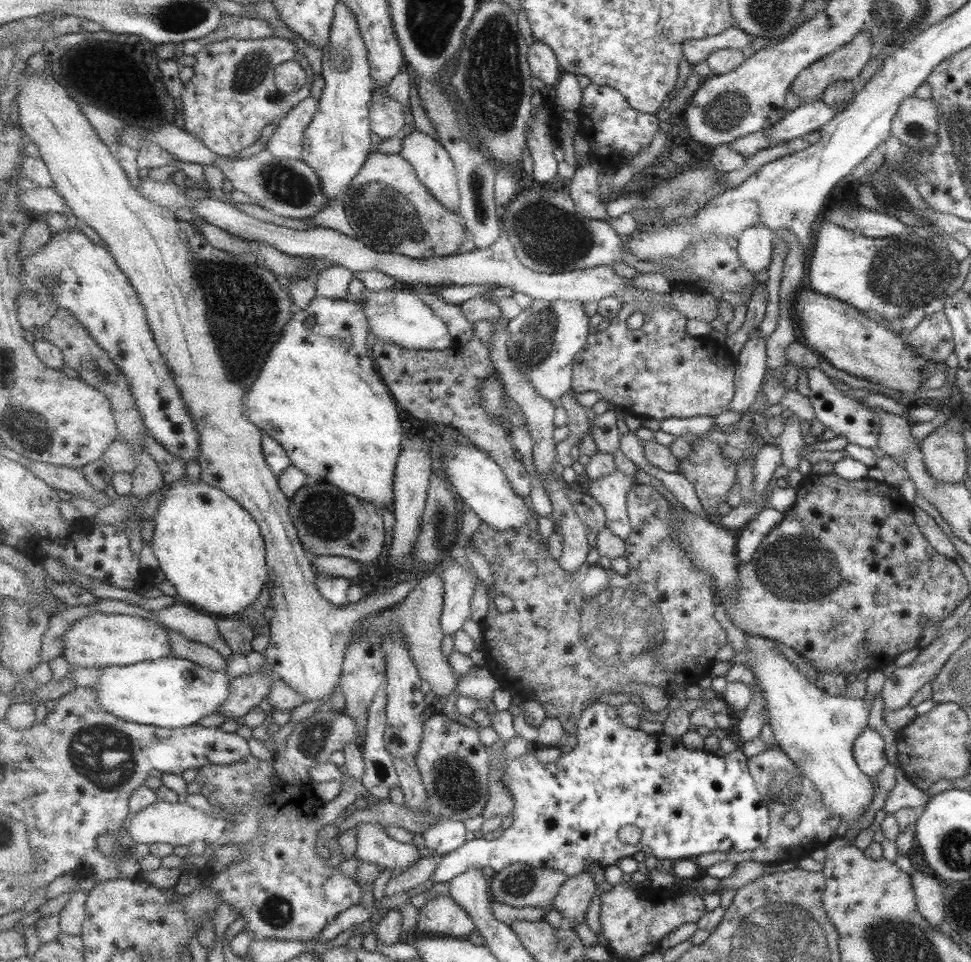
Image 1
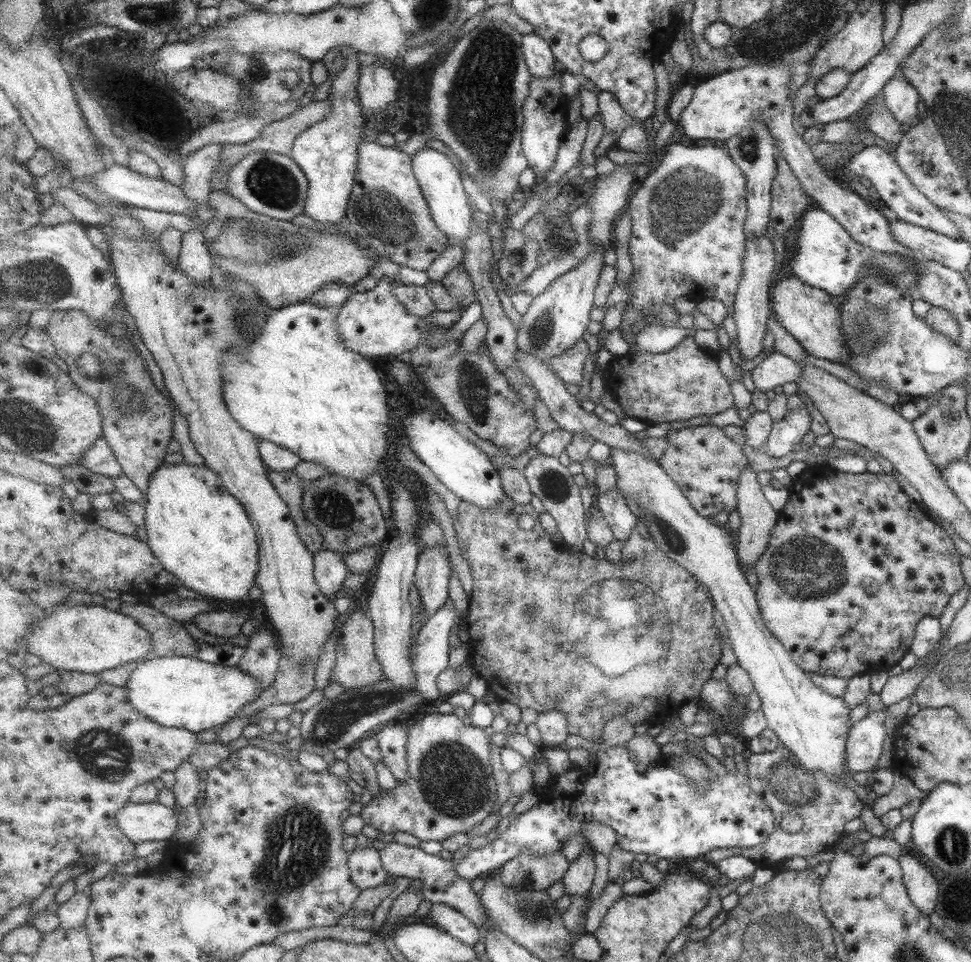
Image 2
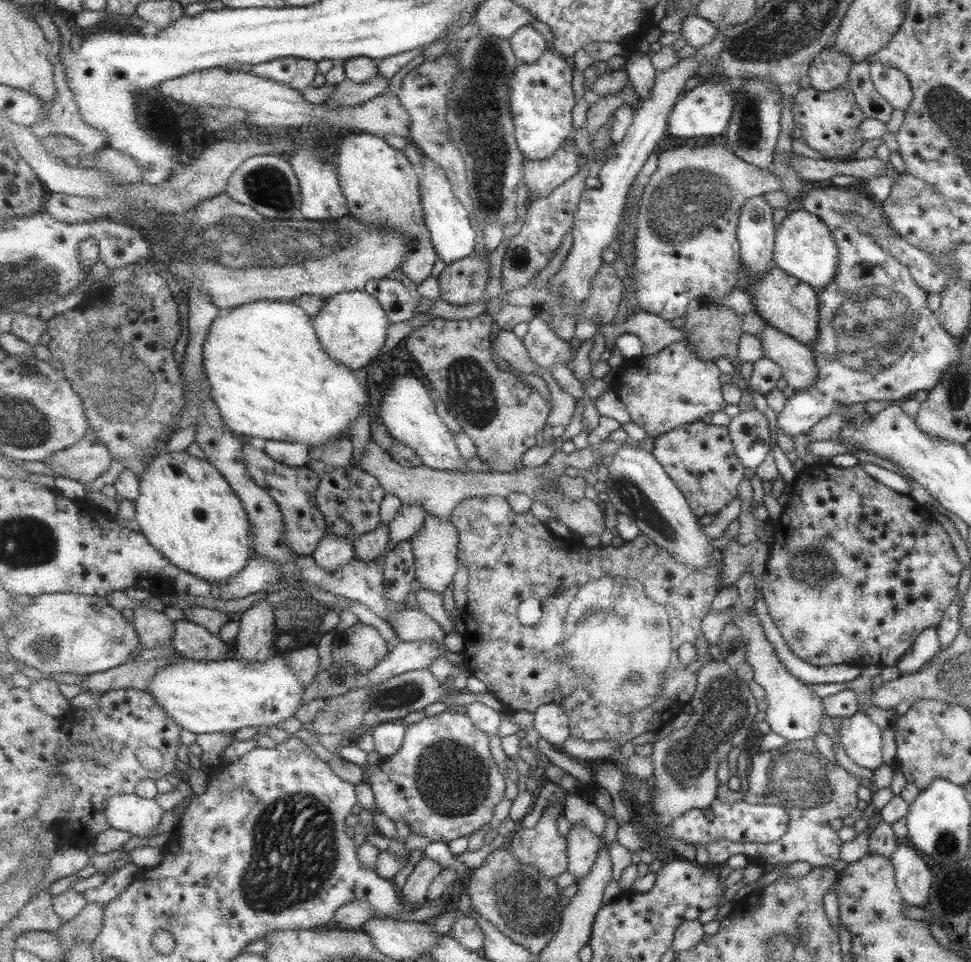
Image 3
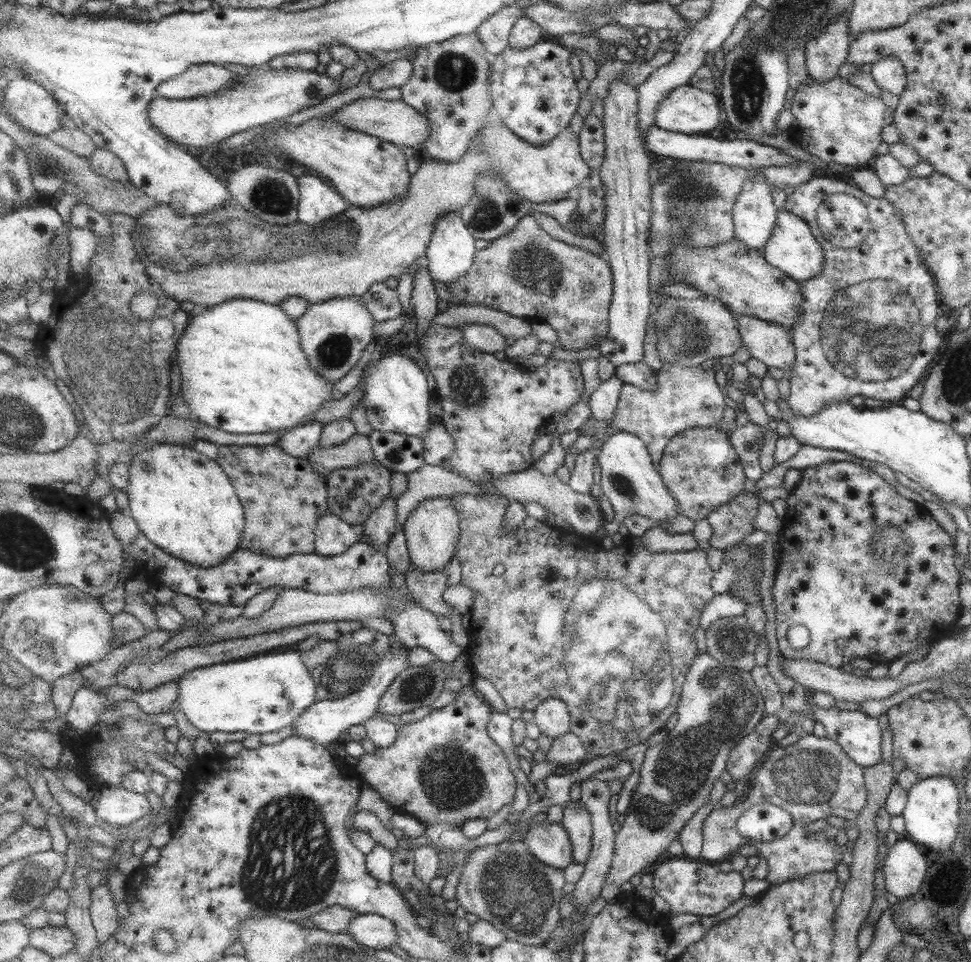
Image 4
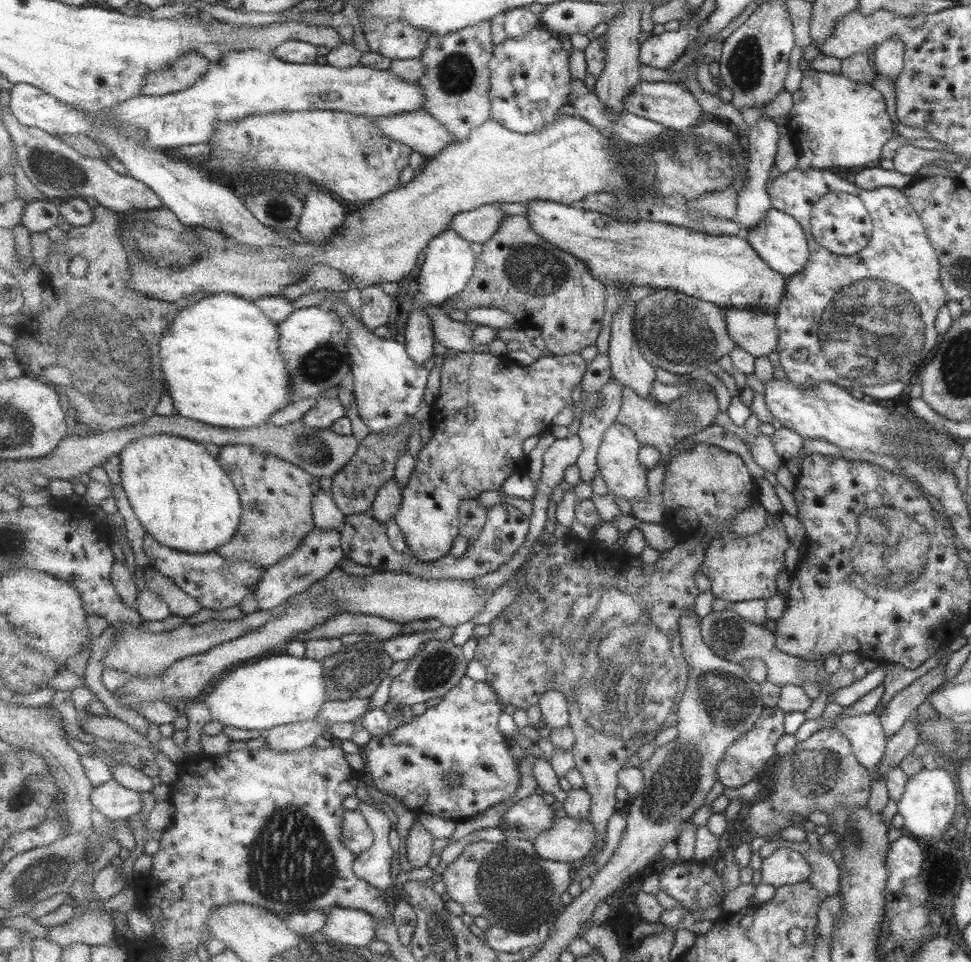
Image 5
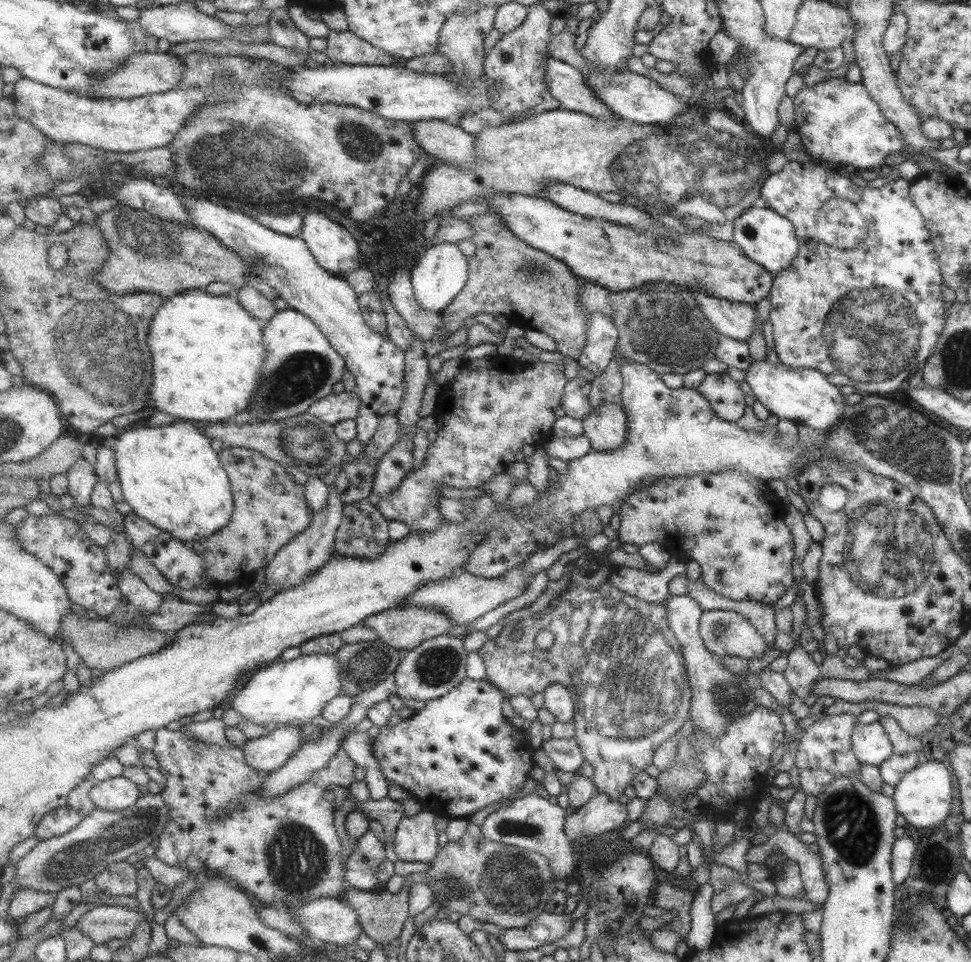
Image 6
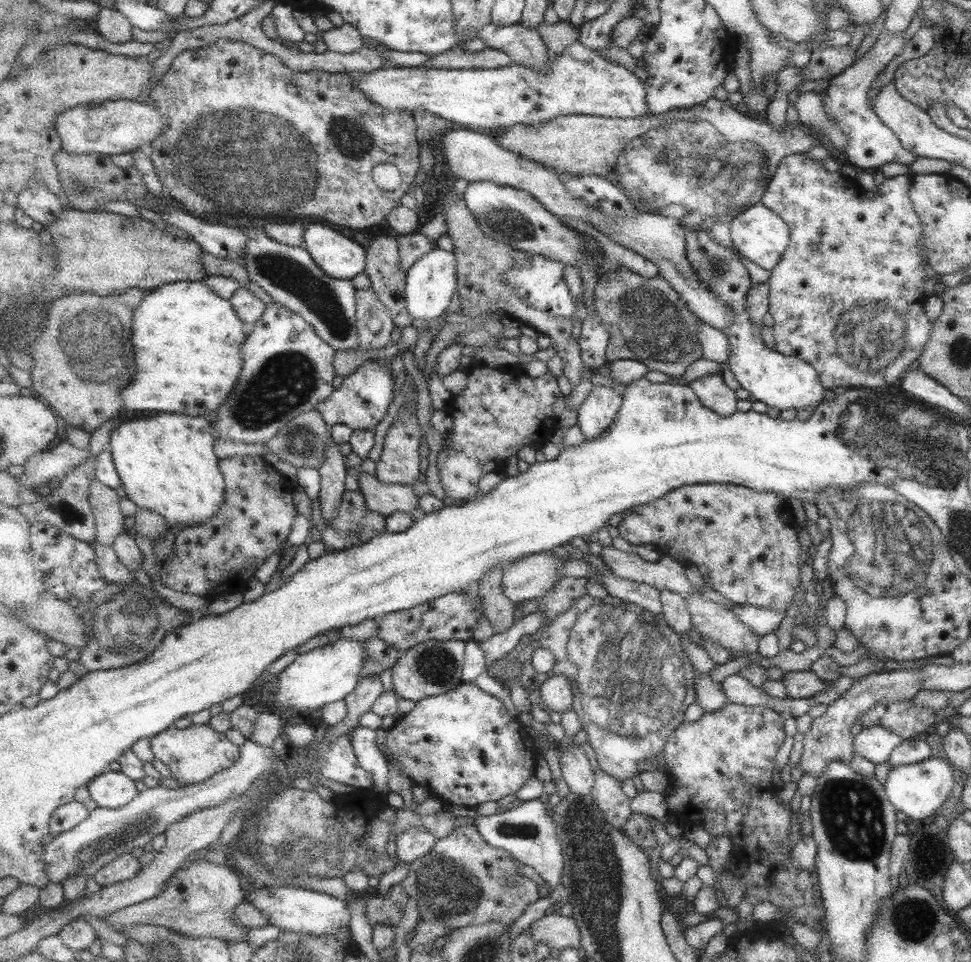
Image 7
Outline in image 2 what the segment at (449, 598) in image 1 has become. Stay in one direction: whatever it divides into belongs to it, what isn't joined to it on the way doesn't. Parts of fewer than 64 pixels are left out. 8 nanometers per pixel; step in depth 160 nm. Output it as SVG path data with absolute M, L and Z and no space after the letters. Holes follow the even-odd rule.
M449 600L421 627L416 641L410 648L410 661L418 680L417 690L423 692L427 700L441 700L445 694L438 689L438 676L450 666L449 653L452 650L449 639L453 637L455 630L455 616L460 616L462 611L456 608L456 604Z

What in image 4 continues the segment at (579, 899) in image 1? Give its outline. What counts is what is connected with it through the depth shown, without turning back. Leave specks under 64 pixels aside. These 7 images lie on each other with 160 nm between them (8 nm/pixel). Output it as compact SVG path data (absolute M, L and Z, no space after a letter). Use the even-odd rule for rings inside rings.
M572 802L564 810L562 824L572 840L574 863L585 866L593 850L592 815L585 808L581 808L579 803Z

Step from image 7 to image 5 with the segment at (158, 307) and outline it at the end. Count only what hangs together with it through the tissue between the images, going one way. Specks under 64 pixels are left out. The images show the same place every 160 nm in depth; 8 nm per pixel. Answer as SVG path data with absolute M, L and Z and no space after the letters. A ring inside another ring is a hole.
M217 293L181 309L161 340L161 358L168 394L175 413L181 416L215 427L237 430L259 427L269 422L273 412L293 403L290 400L293 381L289 377L289 365L281 353L280 324L271 321L253 301L247 301L244 297Z

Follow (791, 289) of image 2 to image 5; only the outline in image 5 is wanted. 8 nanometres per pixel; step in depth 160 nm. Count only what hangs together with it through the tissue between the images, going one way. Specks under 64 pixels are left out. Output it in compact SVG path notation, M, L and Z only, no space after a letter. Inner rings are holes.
M534 200L528 204L529 222L532 229L557 248L580 257L596 276L611 290L630 284L630 286L649 286L655 289L673 289L729 309L749 310L757 314L774 314L783 300L786 277L765 264L757 256L755 249L740 234L735 236L710 235L705 231L688 229L662 222L625 222L601 212L583 209L581 205L561 204L558 201Z

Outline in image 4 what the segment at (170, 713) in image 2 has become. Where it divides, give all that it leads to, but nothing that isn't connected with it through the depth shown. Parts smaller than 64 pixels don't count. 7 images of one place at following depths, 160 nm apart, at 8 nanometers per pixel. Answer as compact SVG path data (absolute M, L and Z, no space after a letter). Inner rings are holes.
M298 650L195 668L179 678L177 685L181 710L199 730L208 733L248 732L260 735L279 732L293 725L298 716L304 715L318 701L312 670L305 664Z

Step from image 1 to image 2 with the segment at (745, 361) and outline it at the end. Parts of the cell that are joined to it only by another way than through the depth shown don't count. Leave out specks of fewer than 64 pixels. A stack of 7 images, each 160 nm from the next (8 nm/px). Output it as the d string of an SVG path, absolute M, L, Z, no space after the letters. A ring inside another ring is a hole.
M761 235L746 240L744 275L741 277L737 291L733 317L738 333L737 347L743 359L746 360L758 356L763 350L761 340L766 329L767 318L772 315L769 310L768 288L772 282L770 276L772 276L773 266L775 266L775 254L773 254L773 245L767 236Z

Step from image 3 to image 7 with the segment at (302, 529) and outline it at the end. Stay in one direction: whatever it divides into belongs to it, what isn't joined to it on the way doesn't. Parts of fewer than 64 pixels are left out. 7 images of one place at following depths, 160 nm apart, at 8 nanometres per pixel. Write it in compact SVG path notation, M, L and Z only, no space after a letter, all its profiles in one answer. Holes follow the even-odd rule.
M235 456L220 460L220 469L226 480L226 502L207 523L183 527L177 533L172 557L161 564L161 582L174 591L190 593L205 599L218 594L243 592L252 583L260 566L288 542L295 524L297 508L293 504L293 490L283 476L275 476L263 456Z

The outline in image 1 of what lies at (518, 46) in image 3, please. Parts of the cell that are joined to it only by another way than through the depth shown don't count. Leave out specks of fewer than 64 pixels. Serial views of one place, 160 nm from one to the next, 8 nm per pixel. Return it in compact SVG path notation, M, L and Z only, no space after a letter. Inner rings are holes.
M534 40L528 52L532 75L547 86L555 86L563 75L561 63L551 46L545 41Z

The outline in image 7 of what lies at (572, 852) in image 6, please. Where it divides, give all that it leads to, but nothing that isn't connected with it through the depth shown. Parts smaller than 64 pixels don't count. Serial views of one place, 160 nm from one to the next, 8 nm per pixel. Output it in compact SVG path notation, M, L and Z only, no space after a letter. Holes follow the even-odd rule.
M541 800L524 802L502 814L478 816L474 824L488 844L494 848L507 850L519 863L533 868L548 884L549 891L562 884L562 874L567 861L565 861L563 846L558 841L555 820Z

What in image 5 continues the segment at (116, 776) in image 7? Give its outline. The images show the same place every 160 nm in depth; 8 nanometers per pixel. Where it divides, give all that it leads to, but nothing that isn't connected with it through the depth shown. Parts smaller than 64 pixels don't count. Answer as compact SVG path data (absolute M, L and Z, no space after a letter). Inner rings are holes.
M115 780L94 788L92 804L110 822L129 820L143 808L141 794Z

